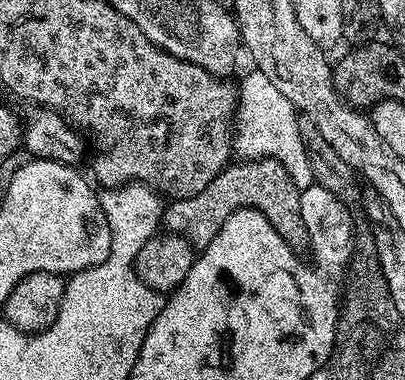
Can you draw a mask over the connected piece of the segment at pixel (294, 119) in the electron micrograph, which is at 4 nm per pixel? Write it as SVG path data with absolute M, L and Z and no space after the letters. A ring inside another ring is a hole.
M251 69L237 83L237 110L233 124L233 151L240 160L276 159L285 165L293 185L300 189L316 182L307 150L303 144L301 119L289 97L277 90L277 85L265 73Z

